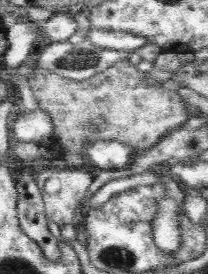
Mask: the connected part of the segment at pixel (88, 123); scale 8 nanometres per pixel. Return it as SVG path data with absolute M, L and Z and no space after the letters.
M125 57L123 61L119 59L111 67L83 81L75 81L41 67L34 67L34 76L27 80L38 103L38 109L51 116L54 133L49 146L53 143L55 145L53 149L65 147L73 153L79 153L81 149L84 149L86 153L91 143L109 140L129 144L131 148L138 149L138 151L147 150L156 146L170 130L181 127L190 119L189 114L185 113L187 103L181 101L181 96L175 90L167 90L165 93L165 90L159 89L159 85L145 85L143 79L145 79L145 73L137 71L137 66L131 65Z

